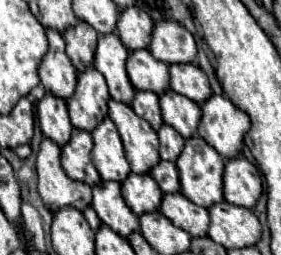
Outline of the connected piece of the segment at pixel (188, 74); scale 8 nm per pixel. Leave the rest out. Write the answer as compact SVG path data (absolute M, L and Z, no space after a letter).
M174 63L168 69L170 69L170 87L176 93L186 95L188 99L192 99L196 103L202 103L202 99L206 99L206 95L210 95L208 77L198 65Z

